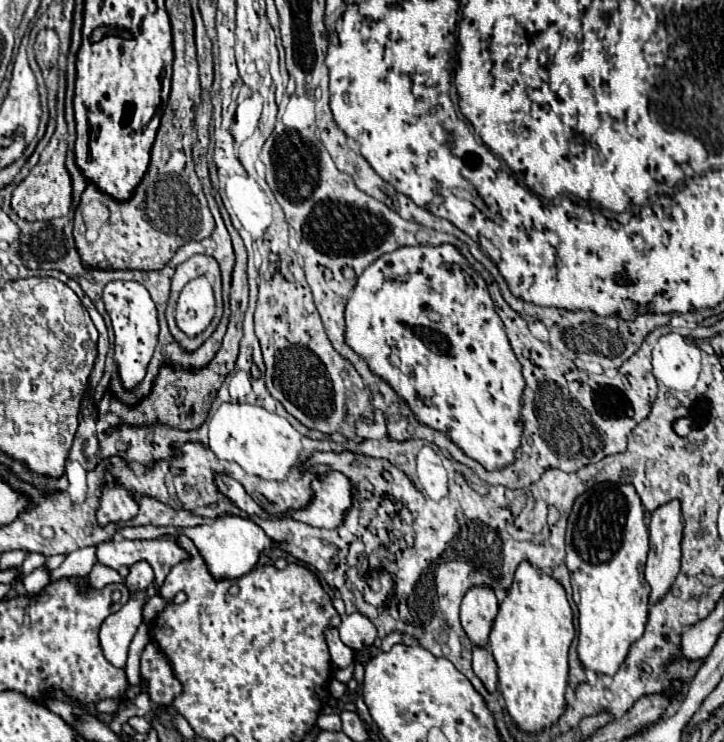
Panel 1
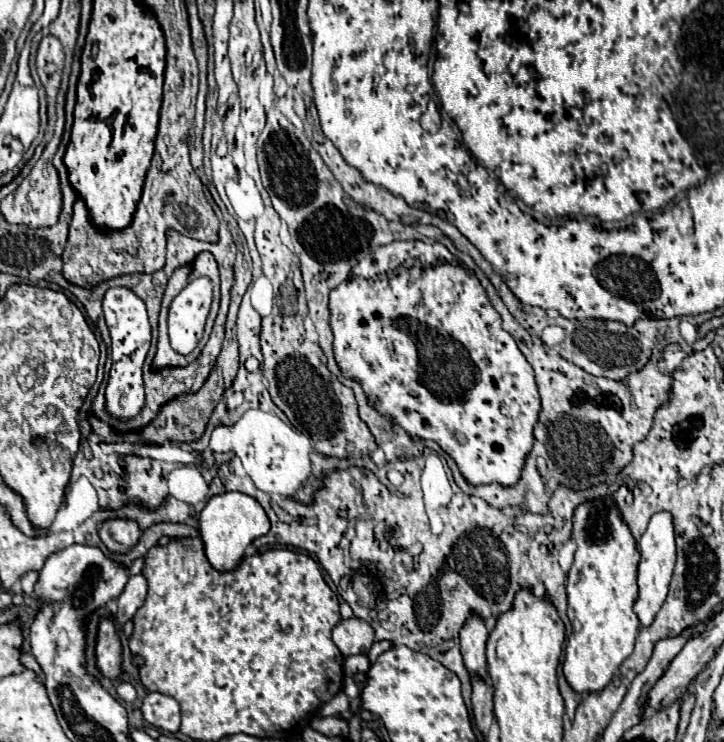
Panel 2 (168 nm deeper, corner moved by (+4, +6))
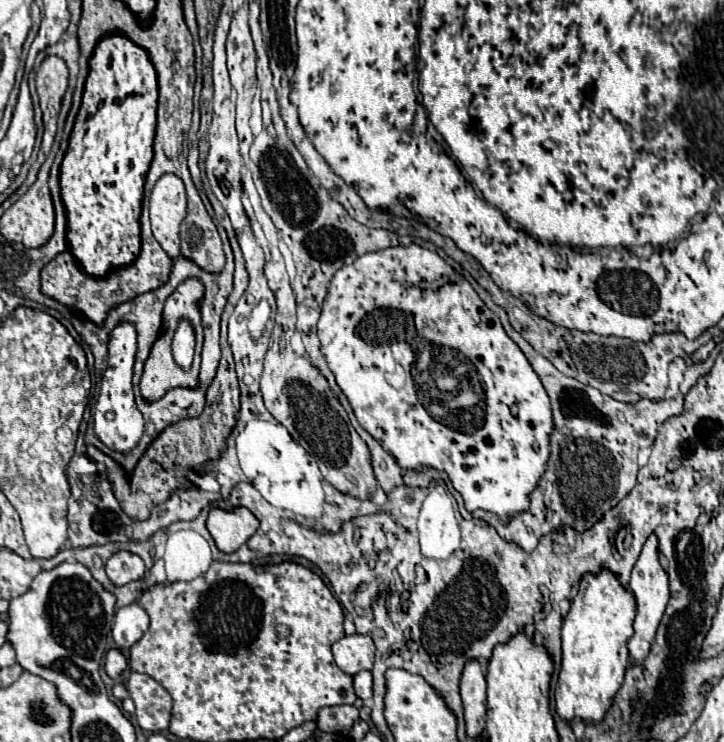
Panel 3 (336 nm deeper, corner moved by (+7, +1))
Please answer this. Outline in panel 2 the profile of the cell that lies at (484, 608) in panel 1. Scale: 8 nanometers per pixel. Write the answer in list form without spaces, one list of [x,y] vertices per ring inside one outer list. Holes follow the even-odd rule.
[[[470,615],[460,631],[462,657],[470,675],[474,673],[482,677],[488,675],[486,673],[486,639],[488,639],[488,629],[484,619],[478,615]]]

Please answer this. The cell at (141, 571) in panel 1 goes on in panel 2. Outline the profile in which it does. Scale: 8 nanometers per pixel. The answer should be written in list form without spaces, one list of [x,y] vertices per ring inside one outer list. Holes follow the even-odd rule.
[[[142,573],[132,575],[122,591],[122,595],[118,597],[118,621],[126,623],[128,619],[134,617],[134,613],[138,611],[138,607],[144,603],[146,597],[146,579]]]

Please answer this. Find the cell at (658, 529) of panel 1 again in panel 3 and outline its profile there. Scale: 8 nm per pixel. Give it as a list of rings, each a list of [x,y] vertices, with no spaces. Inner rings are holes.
[[[649,536],[649,540],[643,546],[643,552],[641,552],[641,556],[639,556],[633,572],[631,572],[629,590],[633,592],[633,598],[635,598],[635,604],[637,604],[637,614],[635,614],[635,622],[633,622],[635,634],[627,642],[627,648],[629,648],[631,666],[637,666],[637,664],[643,664],[645,656],[649,654],[649,646],[651,646],[651,642],[655,638],[657,626],[659,626],[659,622],[661,622],[661,618],[665,614],[665,606],[669,602],[667,572],[659,564],[659,552],[657,552],[657,540],[655,540],[655,536]]]

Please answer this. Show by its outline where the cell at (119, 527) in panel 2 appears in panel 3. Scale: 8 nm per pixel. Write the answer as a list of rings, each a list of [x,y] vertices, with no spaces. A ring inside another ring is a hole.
[[[117,552],[115,556],[109,558],[105,572],[109,576],[109,580],[115,586],[125,586],[129,582],[135,580],[143,580],[145,578],[145,564],[139,556],[129,554],[129,552]]]

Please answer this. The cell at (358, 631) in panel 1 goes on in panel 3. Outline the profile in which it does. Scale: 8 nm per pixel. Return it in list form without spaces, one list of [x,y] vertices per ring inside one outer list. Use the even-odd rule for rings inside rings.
[[[363,634],[343,636],[339,642],[333,644],[333,656],[337,666],[345,674],[355,676],[363,670],[371,670],[375,658],[375,644],[369,636]]]

